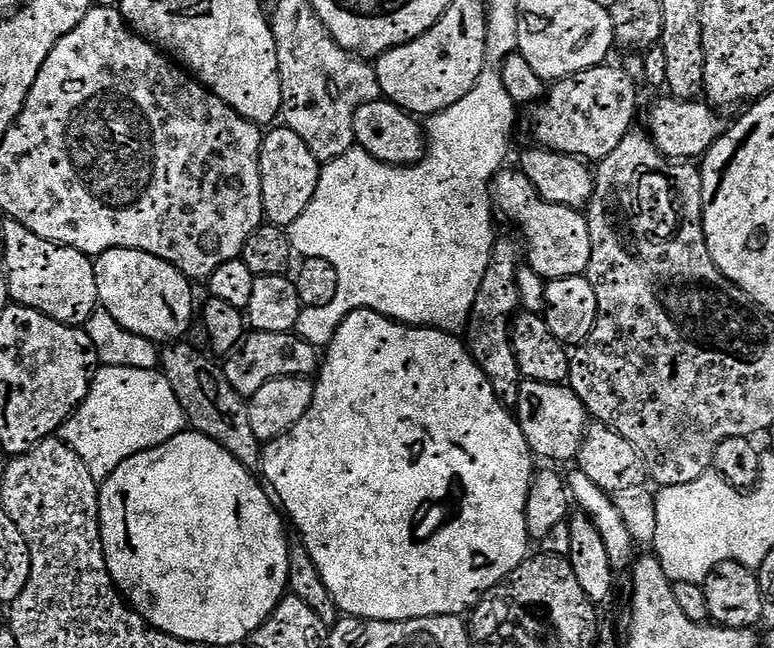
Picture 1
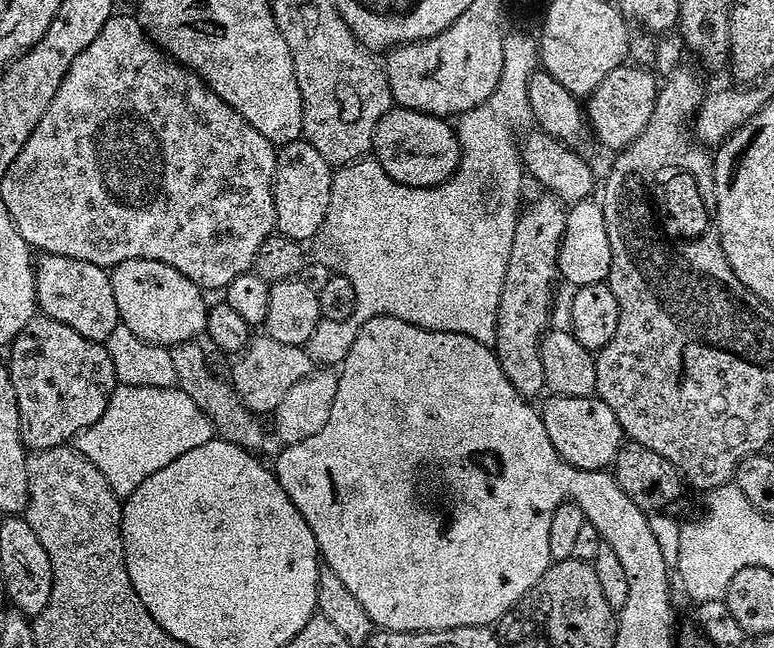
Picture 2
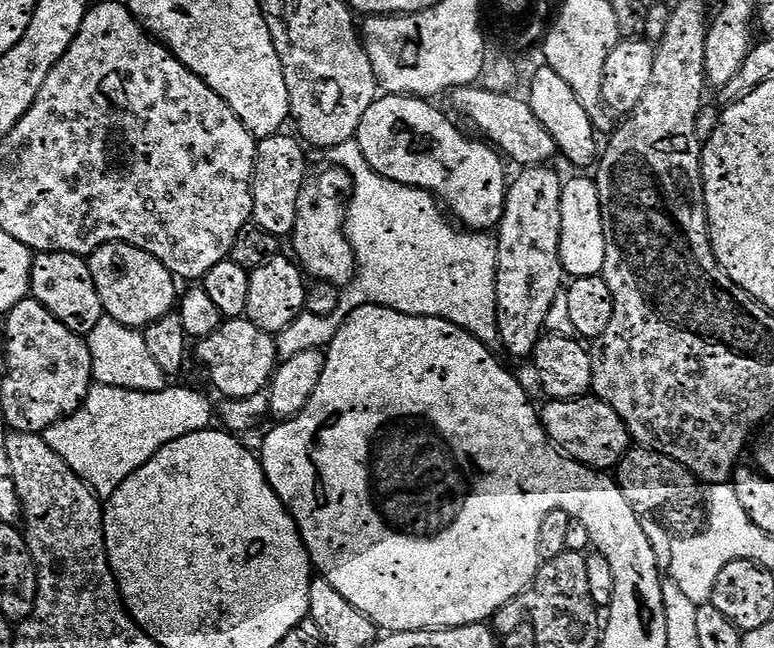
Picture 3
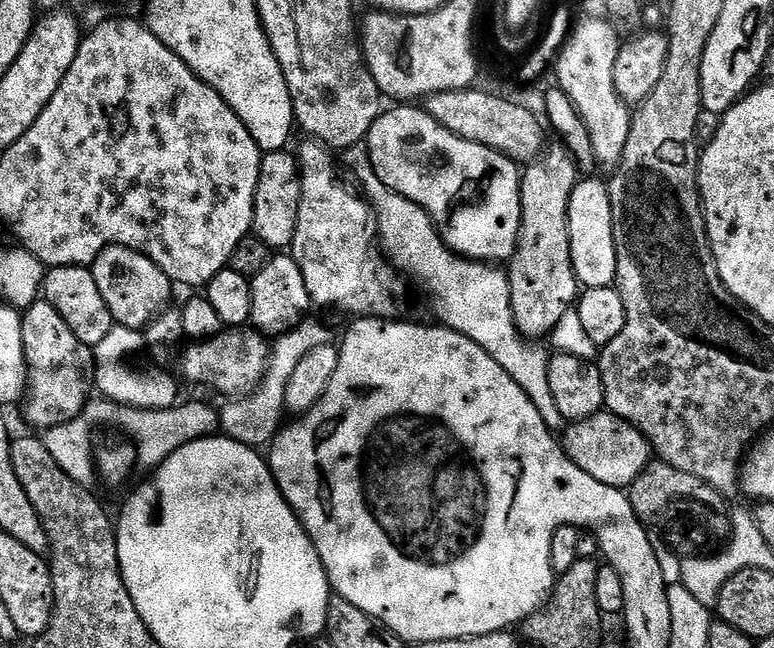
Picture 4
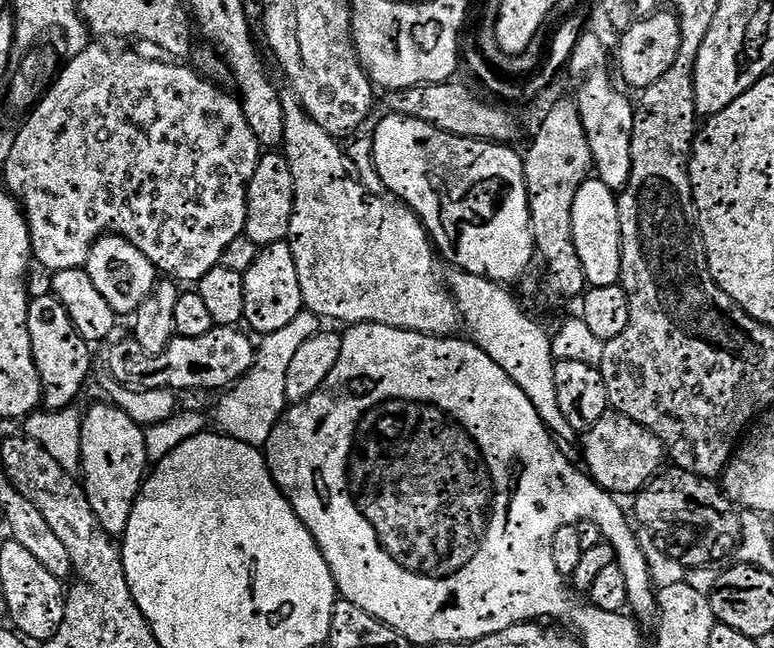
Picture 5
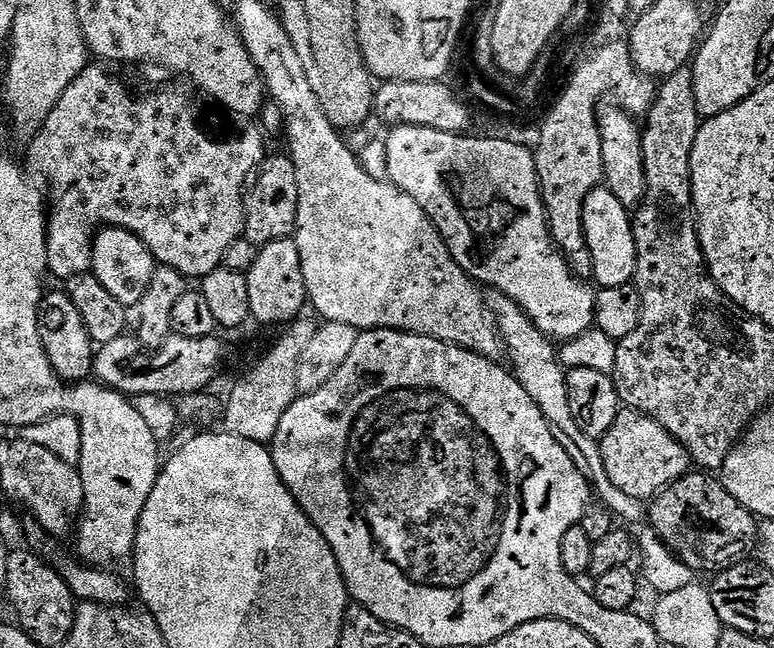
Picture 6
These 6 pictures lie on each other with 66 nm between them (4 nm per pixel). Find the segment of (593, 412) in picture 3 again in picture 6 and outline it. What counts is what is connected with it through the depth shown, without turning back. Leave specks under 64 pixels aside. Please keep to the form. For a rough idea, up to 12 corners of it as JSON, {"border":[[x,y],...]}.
{"border":[[621,407],[598,443],[610,482],[651,501],[689,475],[688,451]]}

